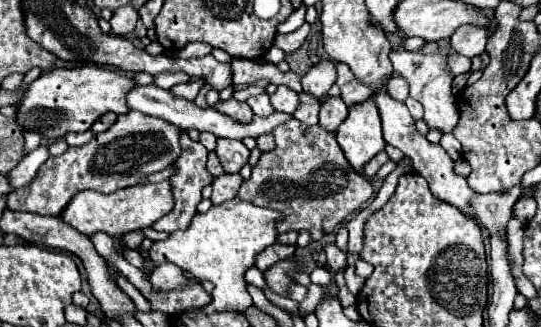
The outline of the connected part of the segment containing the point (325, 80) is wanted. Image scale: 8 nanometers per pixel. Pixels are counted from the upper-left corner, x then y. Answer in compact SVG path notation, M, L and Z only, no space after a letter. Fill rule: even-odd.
M321 59L317 65L313 65L301 77L301 83L303 83L303 91L317 95L317 97L323 97L331 89L331 85L335 83L335 79L337 79L335 63L329 59Z

